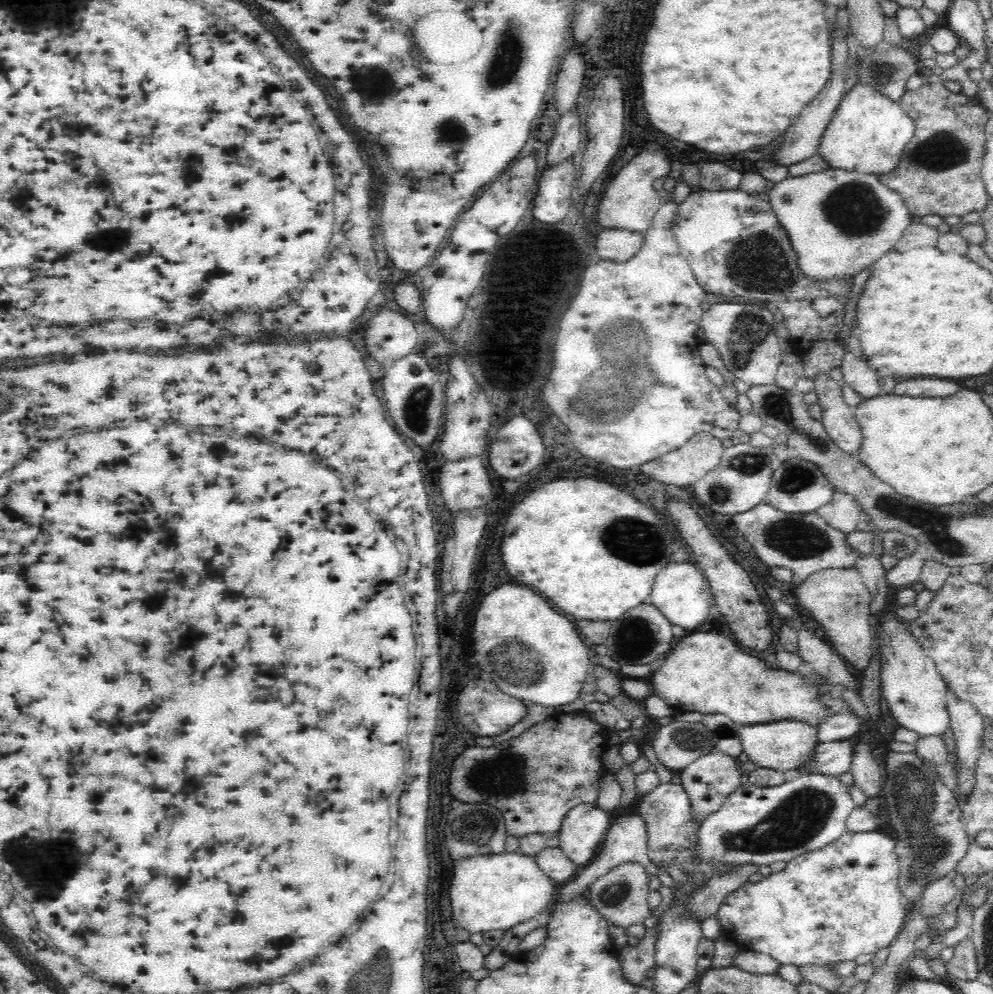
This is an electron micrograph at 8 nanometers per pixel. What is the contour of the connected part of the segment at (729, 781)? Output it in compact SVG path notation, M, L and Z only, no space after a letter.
M720 752L705 754L680 770L681 785L689 794L697 815L703 816L704 819L710 813L720 810L726 798L740 786L740 774L736 769L734 757Z

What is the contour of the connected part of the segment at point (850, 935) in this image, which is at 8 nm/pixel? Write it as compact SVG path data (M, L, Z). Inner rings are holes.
M846 831L839 836L832 844L822 849L820 852L808 852L796 860L787 864L787 867L777 874L771 874L761 882L745 881L740 888L730 892L715 913L718 924L722 927L721 936L728 941L734 942L742 949L754 950L756 952L770 953L774 958L783 964L805 965L815 963L827 967L833 963L840 963L847 960L855 960L860 954L874 954L881 948L886 948L896 938L901 930L907 910L900 905L900 896L896 889L897 867L894 857L894 840L888 834L879 831L852 833Z

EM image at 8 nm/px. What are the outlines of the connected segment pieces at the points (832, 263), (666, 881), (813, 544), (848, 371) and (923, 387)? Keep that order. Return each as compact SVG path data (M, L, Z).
M830 168L804 176L789 175L769 190L769 197L798 251L801 267L813 278L857 274L894 247L904 230L916 219L900 193L888 188L879 177L842 169Z
M628 808L624 809L622 814L610 823L609 829L607 830L605 839L603 840L604 847L600 854L596 856L588 866L578 870L577 875L574 876L574 880L566 883L561 890L561 894L558 900L564 898L572 898L576 894L587 893L588 887L592 884L593 880L596 880L598 876L604 875L610 868L614 868L616 864L620 862L628 862L628 860L635 860L636 862L643 862L648 869L648 874L658 876L661 880L662 885L672 889L673 891L680 891L682 887L679 886L670 876L667 871L652 865L648 857L648 829L641 810Z
M761 503L746 514L734 516L732 521L765 565L794 571L794 584L803 583L811 574L821 570L854 566L854 557L844 543L846 534L830 526L816 512L786 513L778 511L772 504Z
M850 351L846 353L842 361L841 371L846 385L862 398L862 402L868 402L872 398L885 395L885 392L880 388L880 378L876 372L870 370L870 367L867 367L860 358Z
M908 378L897 380L891 394L896 396L949 396L958 391L956 380L944 378Z

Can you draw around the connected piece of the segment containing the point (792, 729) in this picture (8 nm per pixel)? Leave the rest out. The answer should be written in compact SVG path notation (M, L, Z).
M780 721L757 724L741 728L743 751L758 767L771 768L795 776L817 772L817 750L820 742L819 730L798 721Z

